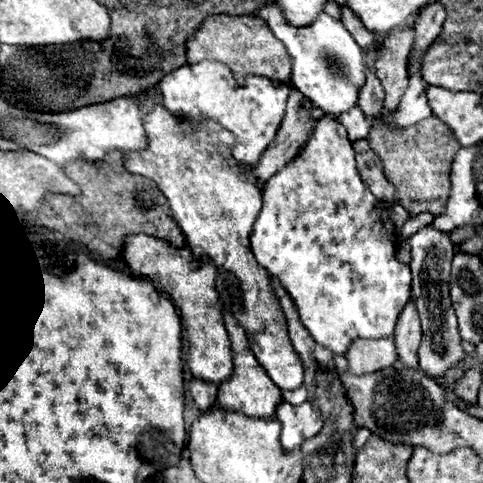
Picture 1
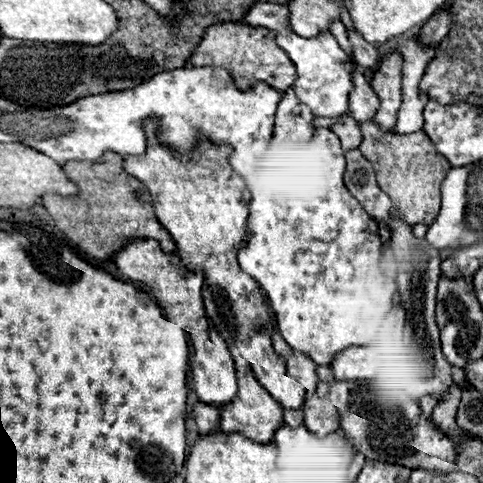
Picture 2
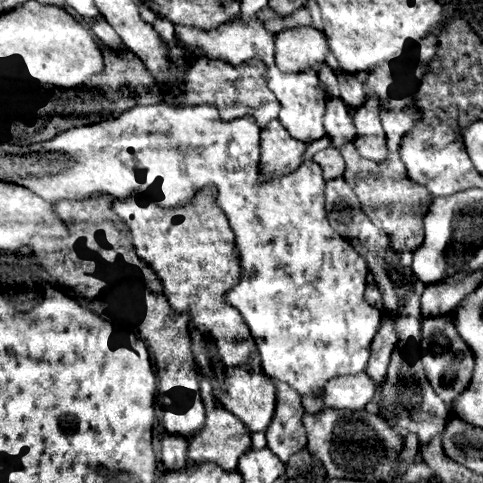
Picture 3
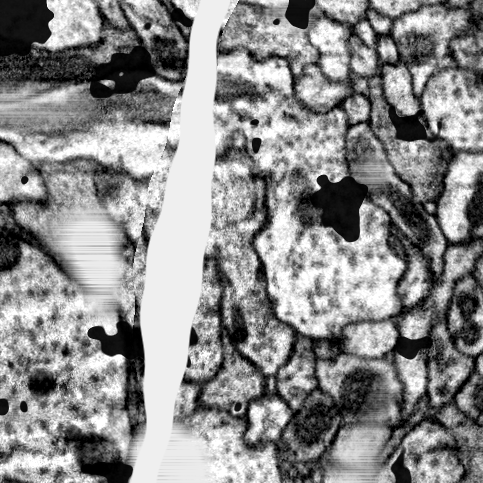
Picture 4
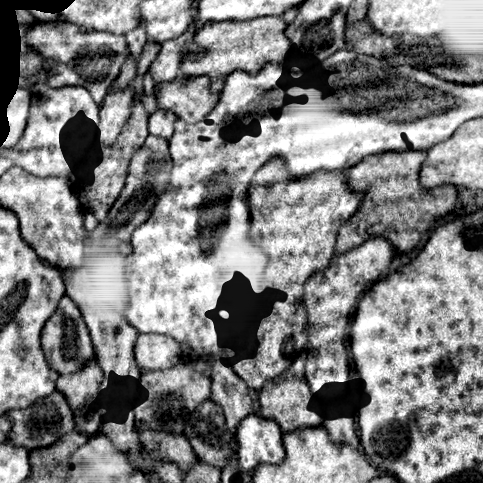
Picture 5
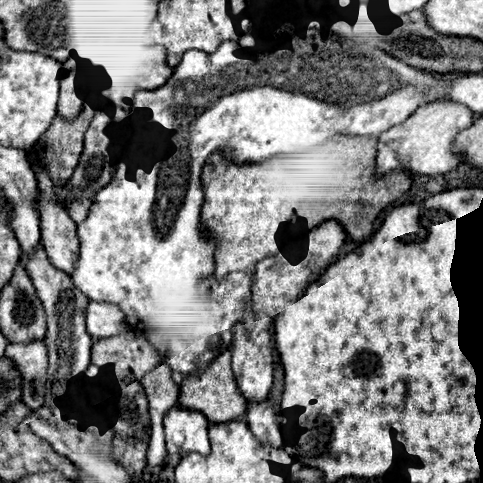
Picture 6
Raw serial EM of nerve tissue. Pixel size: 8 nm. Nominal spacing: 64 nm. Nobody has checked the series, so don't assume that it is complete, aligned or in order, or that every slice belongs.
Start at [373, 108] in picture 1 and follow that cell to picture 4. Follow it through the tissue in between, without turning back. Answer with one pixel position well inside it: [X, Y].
[363, 62]

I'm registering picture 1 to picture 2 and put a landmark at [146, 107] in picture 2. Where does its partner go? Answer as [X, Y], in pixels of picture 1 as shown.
[151, 108]

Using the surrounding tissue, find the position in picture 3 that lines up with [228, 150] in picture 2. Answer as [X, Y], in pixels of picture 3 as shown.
[210, 184]

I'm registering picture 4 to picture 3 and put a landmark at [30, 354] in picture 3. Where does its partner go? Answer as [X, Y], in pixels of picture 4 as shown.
[7, 311]

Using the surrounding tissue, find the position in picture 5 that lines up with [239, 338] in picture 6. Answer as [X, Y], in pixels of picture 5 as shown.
[311, 351]

